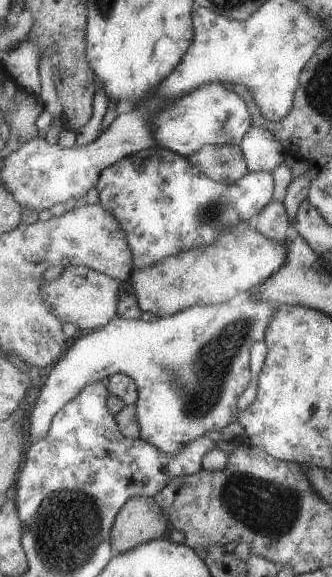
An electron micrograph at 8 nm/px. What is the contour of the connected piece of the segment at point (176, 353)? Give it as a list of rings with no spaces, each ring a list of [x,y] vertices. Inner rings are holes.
[[[247,292],[236,301],[211,306],[193,306],[153,322],[115,316],[107,326],[84,332],[68,346],[62,359],[46,372],[38,402],[31,413],[29,440],[34,443],[47,438],[55,416],[67,404],[73,402],[83,392],[83,388],[89,384],[106,382],[113,375],[123,373],[131,376],[138,386],[136,406],[141,429],[140,438],[171,456],[177,456],[193,440],[205,437],[207,432],[220,432],[228,424],[239,420],[239,399],[247,392],[252,379],[251,348],[259,340],[265,340],[267,328],[275,318],[276,308],[271,308],[269,302],[257,300]]]

